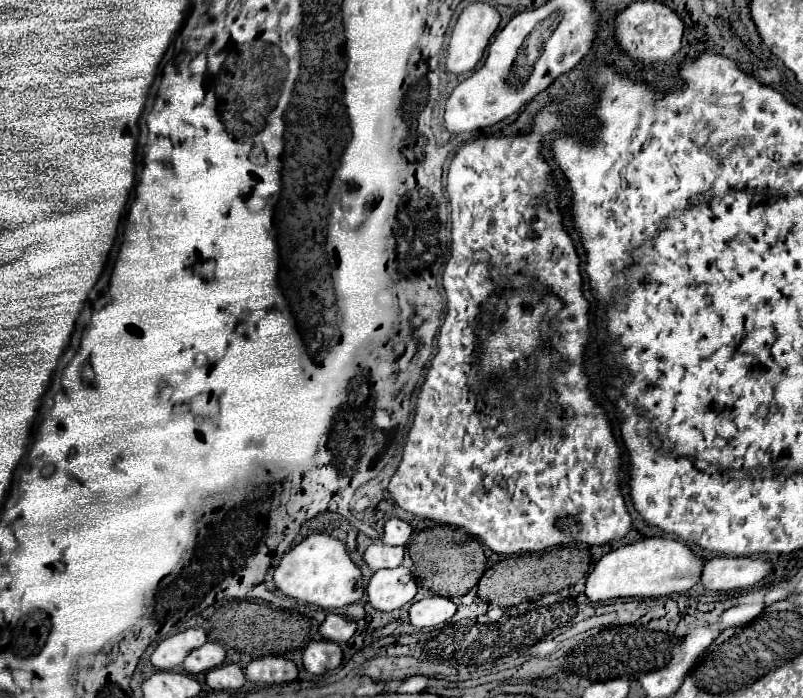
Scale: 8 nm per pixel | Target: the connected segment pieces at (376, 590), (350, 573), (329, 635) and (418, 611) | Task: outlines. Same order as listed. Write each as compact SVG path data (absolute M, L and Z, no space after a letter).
M385 568L377 570L367 586L369 604L377 610L391 612L411 602L417 594L417 582L409 568Z
M311 534L293 550L289 550L275 568L273 580L283 594L325 610L351 606L359 602L365 594L363 574L351 560L347 546L341 540L327 534Z
M327 614L325 622L319 628L321 636L331 642L347 642L355 634L355 630L357 630L357 624L345 620L339 614Z
M431 596L431 598L415 602L409 608L409 620L415 628L425 630L425 628L435 628L447 622L449 618L453 618L455 612L457 612L457 604L451 598Z

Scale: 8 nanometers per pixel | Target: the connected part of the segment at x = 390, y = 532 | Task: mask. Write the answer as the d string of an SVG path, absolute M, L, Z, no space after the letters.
M391 518L385 524L385 534L381 540L383 540L383 544L389 544L389 546L401 546L401 544L407 544L411 534L413 534L413 526L409 522Z

